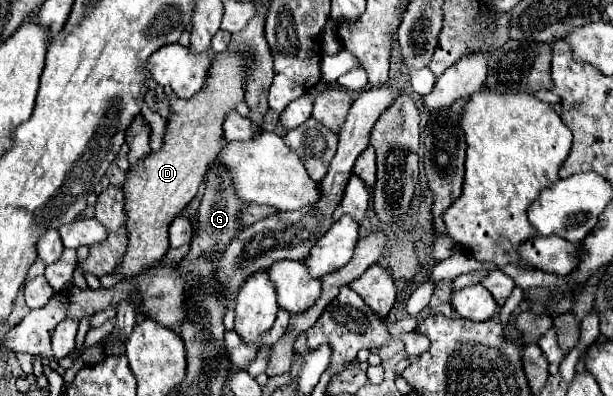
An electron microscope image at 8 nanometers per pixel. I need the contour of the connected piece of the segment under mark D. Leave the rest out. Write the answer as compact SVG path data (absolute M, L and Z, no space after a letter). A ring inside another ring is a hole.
M225 50L215 56L209 68L207 84L193 98L183 100L165 92L169 100L169 120L163 136L163 146L157 152L149 152L149 158L139 160L127 170L125 210L127 210L127 236L129 246L117 272L129 276L141 274L145 268L161 262L169 250L167 228L173 218L193 200L199 184L207 172L207 166L217 158L223 140L221 124L229 110L243 100L243 60L241 56Z

